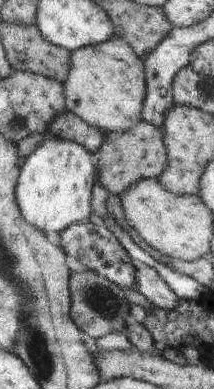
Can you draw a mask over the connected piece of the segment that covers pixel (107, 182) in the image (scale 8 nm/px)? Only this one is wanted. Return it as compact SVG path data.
M140 120L137 125L132 127L132 130L125 133L105 133L104 144L97 153L98 155L94 159L98 161L96 169L98 181L110 194L118 196L124 189L128 189L132 183L140 181L140 179L158 179L168 162L161 127L143 120Z

